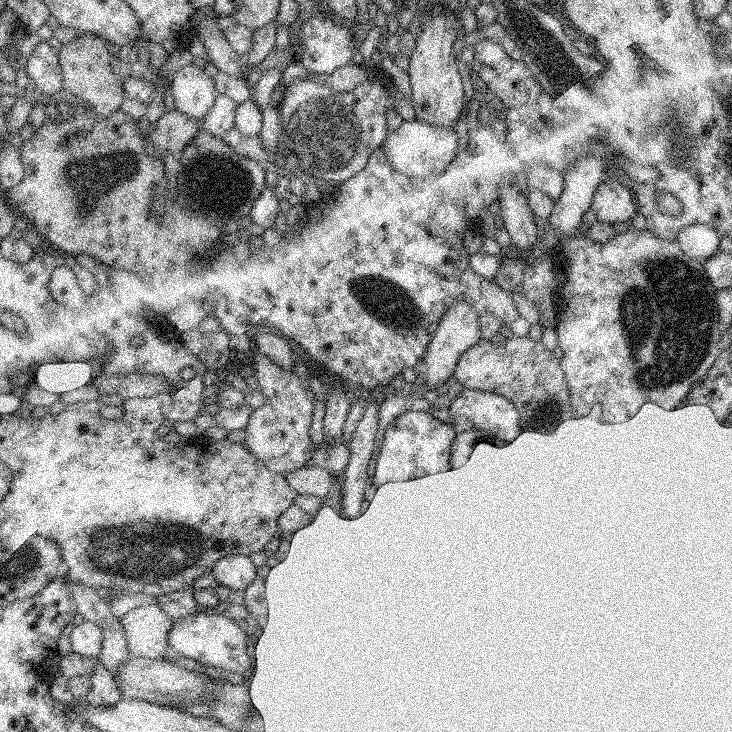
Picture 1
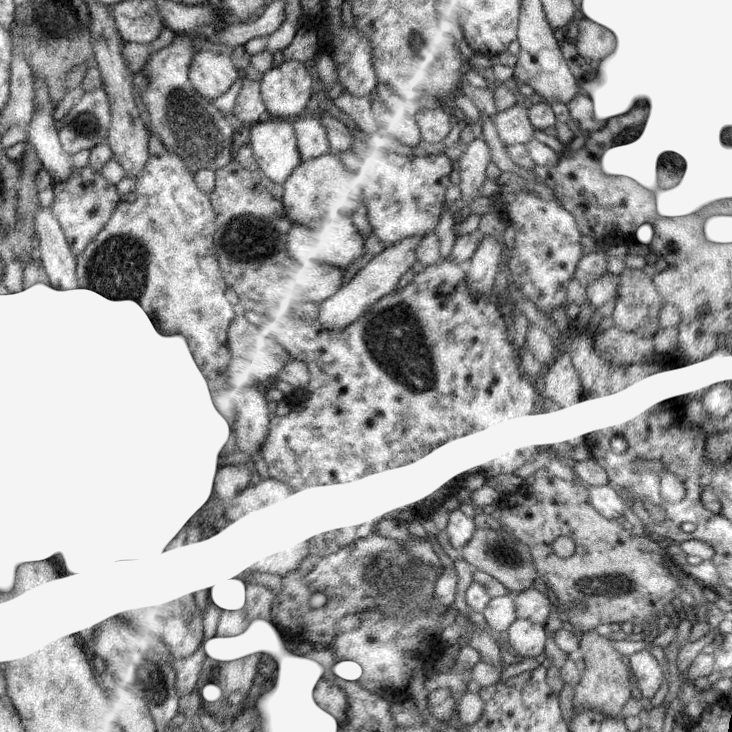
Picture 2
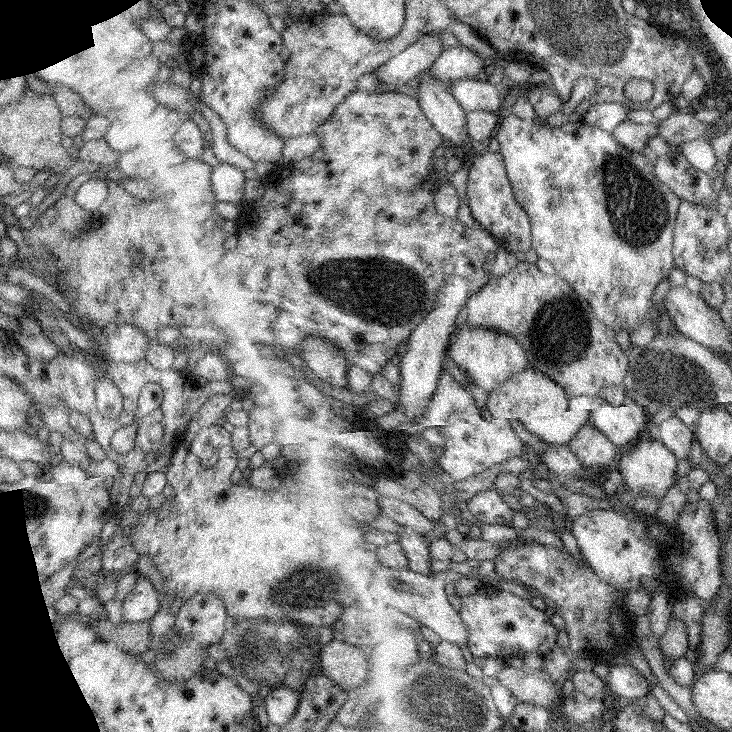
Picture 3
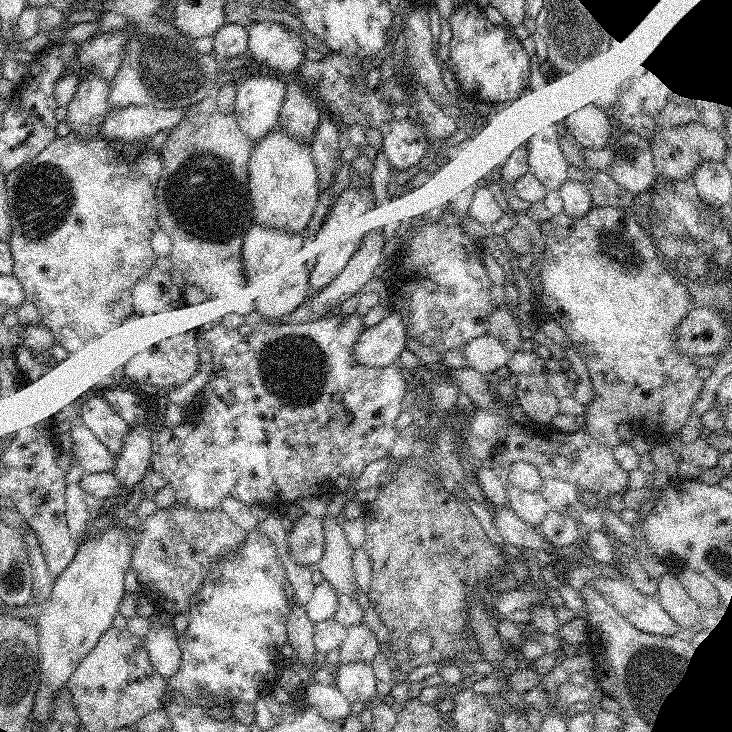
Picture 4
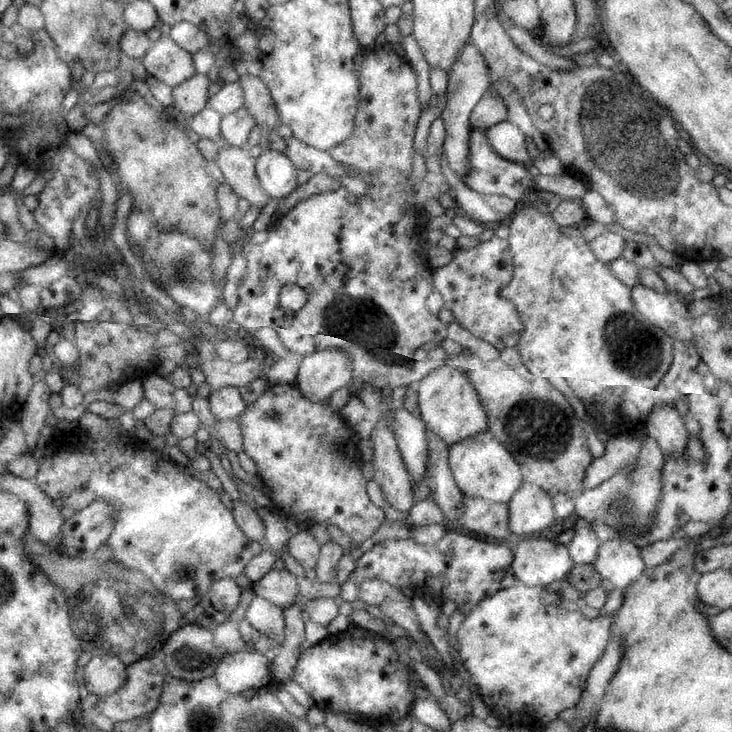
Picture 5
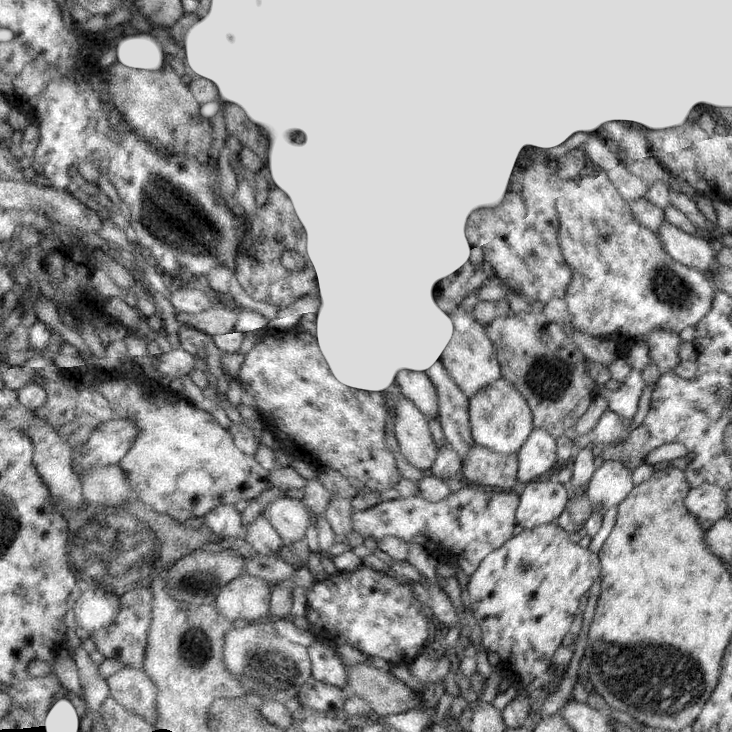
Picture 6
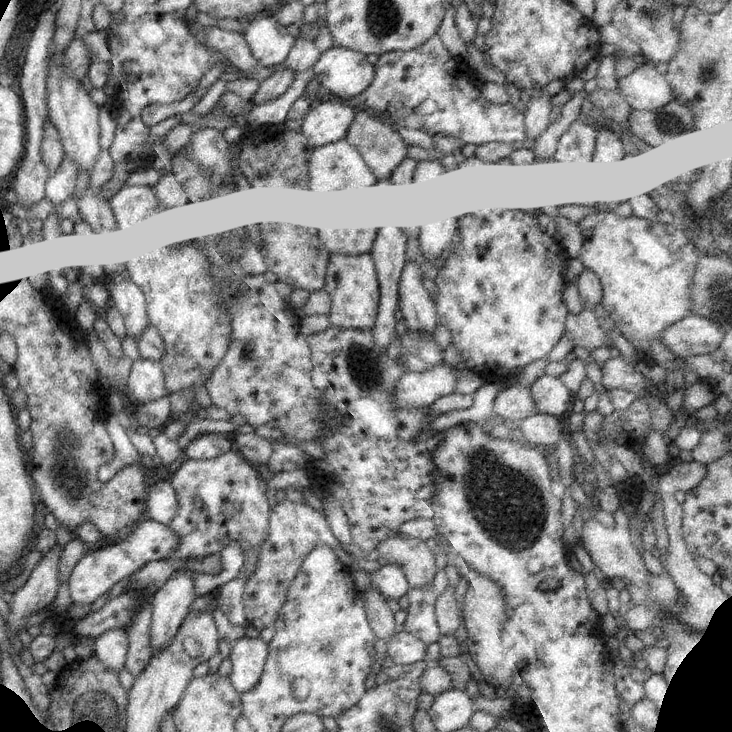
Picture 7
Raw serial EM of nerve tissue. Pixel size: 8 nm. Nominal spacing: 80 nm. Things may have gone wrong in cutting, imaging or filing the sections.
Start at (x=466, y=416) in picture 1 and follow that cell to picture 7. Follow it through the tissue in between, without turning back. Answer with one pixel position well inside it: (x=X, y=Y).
(x=351, y=281)

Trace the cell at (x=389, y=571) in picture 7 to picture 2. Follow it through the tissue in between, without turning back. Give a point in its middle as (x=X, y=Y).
(x=460, y=525)

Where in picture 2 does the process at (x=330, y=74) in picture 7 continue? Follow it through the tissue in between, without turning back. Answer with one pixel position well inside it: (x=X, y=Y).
(x=286, y=90)

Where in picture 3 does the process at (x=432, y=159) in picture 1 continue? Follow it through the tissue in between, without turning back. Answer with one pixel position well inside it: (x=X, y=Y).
(x=414, y=60)

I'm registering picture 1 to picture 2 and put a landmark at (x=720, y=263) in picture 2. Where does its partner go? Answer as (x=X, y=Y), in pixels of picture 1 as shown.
(x=70, y=465)

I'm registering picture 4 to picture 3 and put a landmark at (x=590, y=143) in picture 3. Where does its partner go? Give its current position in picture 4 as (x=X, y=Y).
(x=28, y=277)

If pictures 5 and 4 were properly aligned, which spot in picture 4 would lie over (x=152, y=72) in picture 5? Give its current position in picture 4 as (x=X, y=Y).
(x=378, y=684)

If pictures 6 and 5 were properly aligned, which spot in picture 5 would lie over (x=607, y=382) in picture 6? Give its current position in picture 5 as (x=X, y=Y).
(x=607, y=444)

